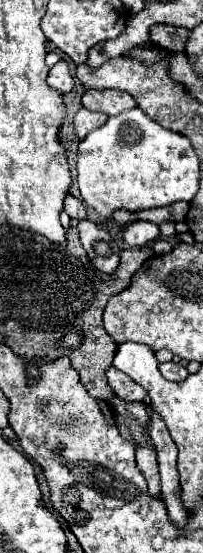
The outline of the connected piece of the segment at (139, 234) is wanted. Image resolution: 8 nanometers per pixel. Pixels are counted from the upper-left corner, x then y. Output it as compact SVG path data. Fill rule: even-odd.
M134 221L124 229L124 241L132 247L144 247L150 241L158 239L158 235L160 235L158 225L150 221Z

